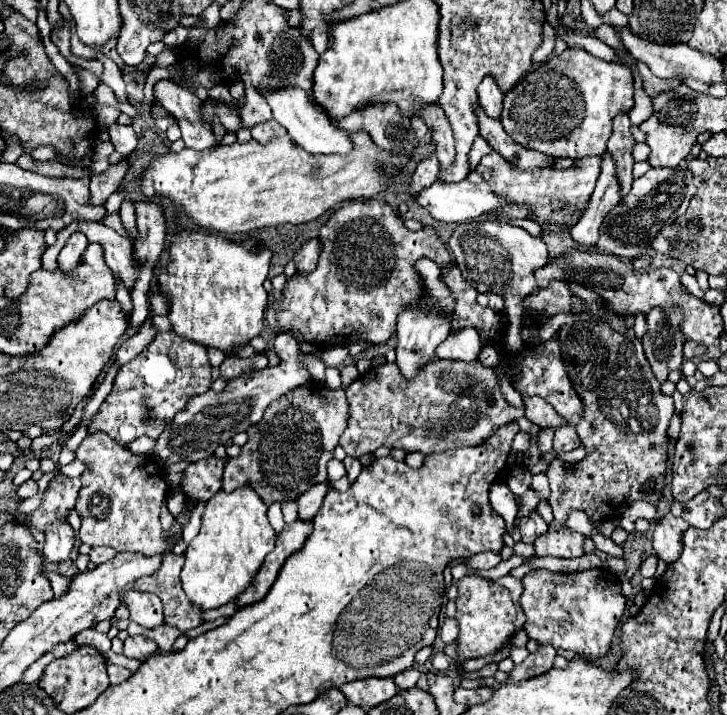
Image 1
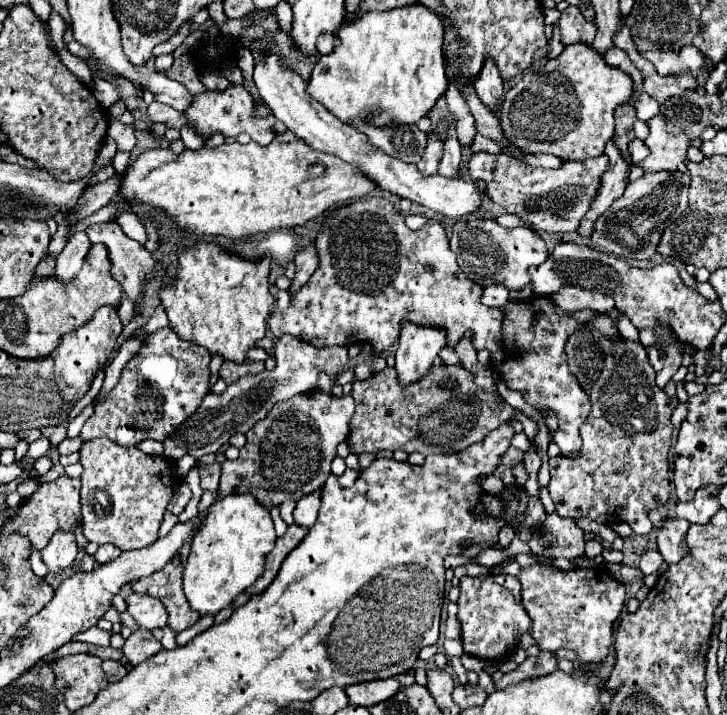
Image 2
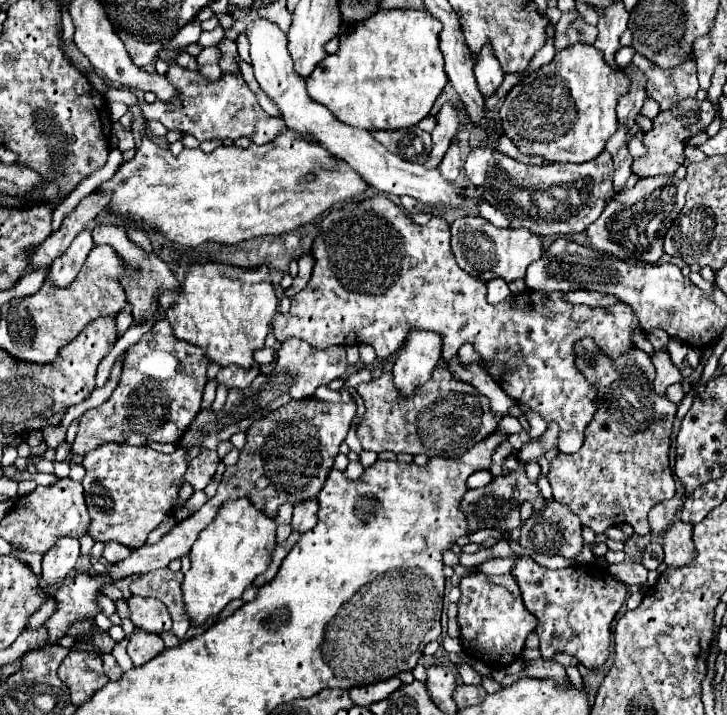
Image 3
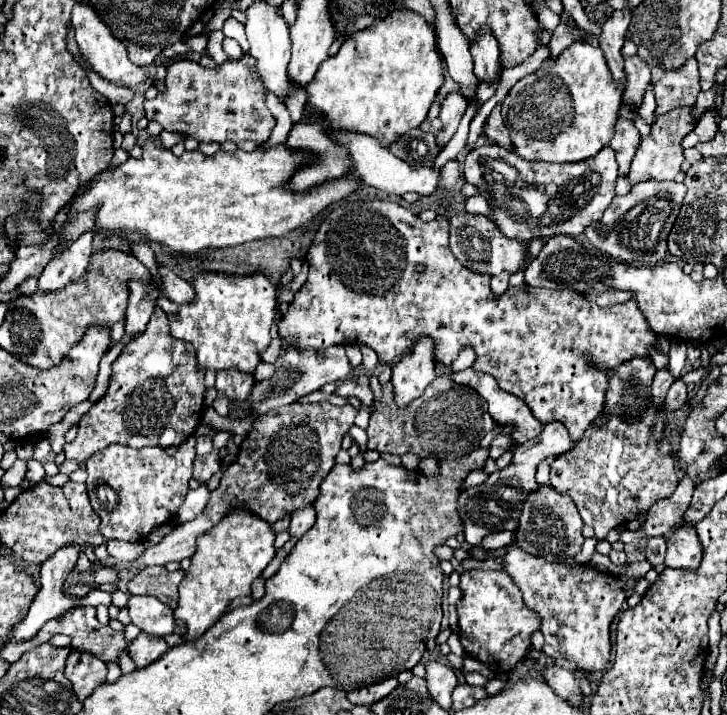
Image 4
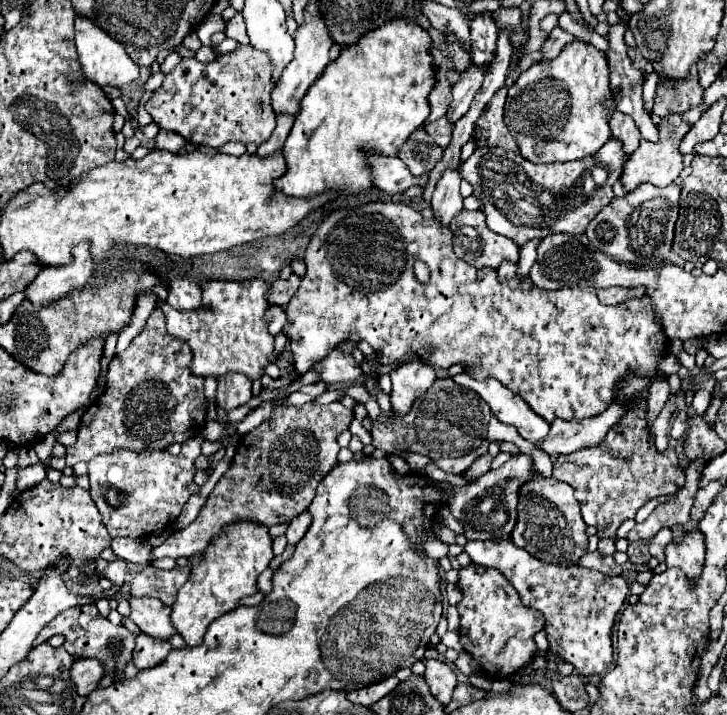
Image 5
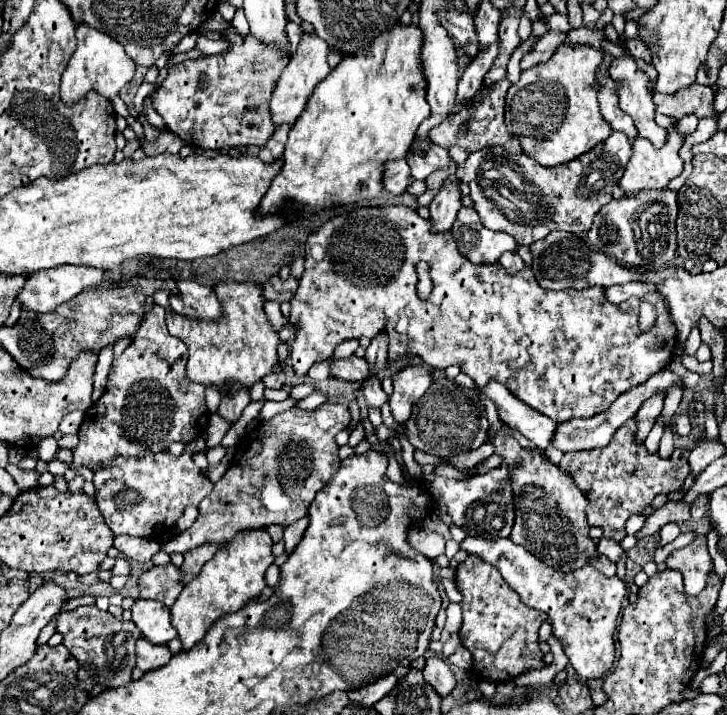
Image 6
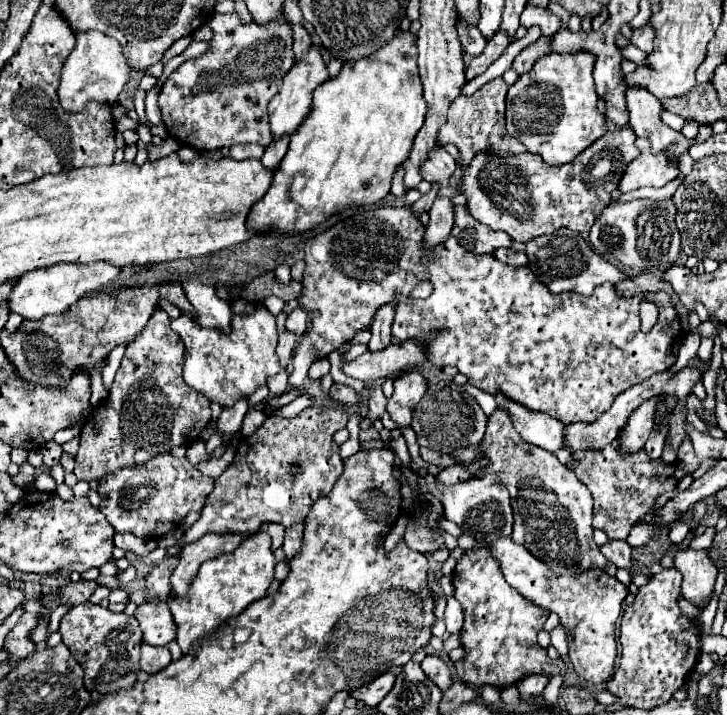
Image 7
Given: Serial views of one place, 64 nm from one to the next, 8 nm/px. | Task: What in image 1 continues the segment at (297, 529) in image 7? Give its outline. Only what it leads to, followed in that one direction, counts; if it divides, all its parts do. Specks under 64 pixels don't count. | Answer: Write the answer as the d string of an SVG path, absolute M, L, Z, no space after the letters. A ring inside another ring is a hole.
M322 482L322 484L316 484L314 488L310 488L310 492L304 492L298 498L298 518L300 520L306 520L306 522L314 520L316 512L322 506L326 490L328 490L328 482Z

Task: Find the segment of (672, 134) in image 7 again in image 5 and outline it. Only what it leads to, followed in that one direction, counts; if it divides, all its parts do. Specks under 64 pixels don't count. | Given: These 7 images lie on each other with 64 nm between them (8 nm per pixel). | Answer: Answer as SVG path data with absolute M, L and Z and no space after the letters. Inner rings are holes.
M621 19L616 25L611 25L608 33L609 49L606 52L608 56L608 68L610 68L610 88L612 88L612 94L616 98L616 108L628 116L634 118L638 130L642 132L642 138L644 140L650 140L650 142L658 142L658 126L652 122L650 118L650 112L646 110L646 104L642 100L642 86L644 86L644 74L632 66L630 58L627 54L627 46L624 41L625 30L627 22Z

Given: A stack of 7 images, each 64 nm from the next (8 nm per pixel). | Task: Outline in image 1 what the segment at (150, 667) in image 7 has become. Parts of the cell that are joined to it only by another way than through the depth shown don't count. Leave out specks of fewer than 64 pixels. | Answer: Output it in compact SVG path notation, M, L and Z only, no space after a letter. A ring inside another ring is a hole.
M128 636L124 640L124 656L142 660L146 656L152 656L158 650L158 644L146 636Z

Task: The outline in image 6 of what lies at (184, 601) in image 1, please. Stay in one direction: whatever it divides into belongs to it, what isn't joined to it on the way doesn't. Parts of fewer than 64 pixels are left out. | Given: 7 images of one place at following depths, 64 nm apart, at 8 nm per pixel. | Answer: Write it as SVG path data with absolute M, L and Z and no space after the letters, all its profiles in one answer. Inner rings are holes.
M170 562L164 566L154 566L140 578L140 598L160 600L166 606L172 606L182 590L178 580L178 568Z

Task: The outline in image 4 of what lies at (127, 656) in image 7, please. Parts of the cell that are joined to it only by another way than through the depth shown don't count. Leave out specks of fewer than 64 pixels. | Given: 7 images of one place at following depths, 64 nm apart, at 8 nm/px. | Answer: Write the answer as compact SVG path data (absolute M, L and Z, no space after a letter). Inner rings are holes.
M84 606L84 608L72 608L72 610L64 612L62 616L58 616L56 620L46 622L46 624L40 628L38 636L34 636L34 640L28 640L26 644L18 644L18 646L14 646L14 648L4 648L4 650L2 650L2 658L14 662L14 660L18 660L20 654L24 654L26 650L36 648L36 646L40 646L42 642L48 642L54 634L66 634L66 636L70 636L70 638L72 638L72 642L70 642L70 650L72 650L72 652L90 652L90 654L98 656L98 658L104 660L104 662L118 662L118 660L120 660L120 654L122 654L122 652L128 652L128 648L130 648L128 640L124 638L124 632L114 632L110 626L100 624L98 618L96 618L96 608L94 608L94 606Z

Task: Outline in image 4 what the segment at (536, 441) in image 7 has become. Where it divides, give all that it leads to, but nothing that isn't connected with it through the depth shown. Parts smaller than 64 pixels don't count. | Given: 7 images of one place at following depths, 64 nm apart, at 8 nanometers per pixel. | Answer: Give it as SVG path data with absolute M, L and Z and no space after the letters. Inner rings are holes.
M468 368L462 372L454 372L452 380L456 384L474 388L490 404L490 416L498 424L514 424L512 436L520 444L542 434L544 424L536 420L526 402L522 402L522 398L518 396L510 396L510 392L504 392L492 376L476 374L472 368Z

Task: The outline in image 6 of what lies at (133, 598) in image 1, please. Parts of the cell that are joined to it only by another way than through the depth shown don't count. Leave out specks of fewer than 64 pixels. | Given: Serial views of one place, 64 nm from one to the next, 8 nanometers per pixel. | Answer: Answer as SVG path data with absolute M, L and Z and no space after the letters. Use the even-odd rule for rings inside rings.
M136 600L132 606L132 620L142 636L152 644L168 644L176 638L176 628L170 622L170 610L158 600Z

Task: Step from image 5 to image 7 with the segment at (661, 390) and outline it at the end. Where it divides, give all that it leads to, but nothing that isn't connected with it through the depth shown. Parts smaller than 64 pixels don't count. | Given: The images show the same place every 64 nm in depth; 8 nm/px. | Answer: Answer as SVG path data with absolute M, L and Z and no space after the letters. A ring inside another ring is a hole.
M656 400L642 402L628 418L622 432L618 432L618 450L622 454L636 454L644 448L652 426L654 426L654 414L656 414Z

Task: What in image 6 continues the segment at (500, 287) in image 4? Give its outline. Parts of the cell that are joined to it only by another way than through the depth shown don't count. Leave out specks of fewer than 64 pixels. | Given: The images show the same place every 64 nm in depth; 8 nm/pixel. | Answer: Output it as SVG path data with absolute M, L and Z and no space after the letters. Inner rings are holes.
M504 252L498 262L500 262L500 266L504 266L510 274L514 274L514 272L518 272L518 270L522 270L522 268L526 266L518 252Z

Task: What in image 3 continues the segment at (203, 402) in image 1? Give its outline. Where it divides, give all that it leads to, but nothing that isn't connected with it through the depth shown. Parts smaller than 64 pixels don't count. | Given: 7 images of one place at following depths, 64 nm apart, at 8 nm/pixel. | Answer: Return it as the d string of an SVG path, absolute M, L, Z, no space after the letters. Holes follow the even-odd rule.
M286 340L278 348L278 360L270 374L256 376L256 380L250 384L250 388L246 388L246 392L230 390L226 406L220 412L204 408L196 416L194 424L190 424L182 440L178 440L178 446L202 446L204 450L216 450L222 440L230 440L232 434L246 430L254 420L266 416L266 412L272 412L274 408L280 408L292 400L310 398L320 384L330 384L336 378L344 378L346 370L348 362L344 346L330 346L326 350L320 350L310 344L302 344L302 340Z

